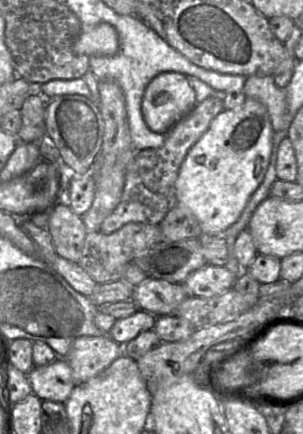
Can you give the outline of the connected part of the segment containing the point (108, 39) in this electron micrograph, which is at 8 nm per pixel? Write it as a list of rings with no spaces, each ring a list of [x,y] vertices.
[[[100,23],[91,29],[84,29],[73,45],[79,55],[113,56],[119,49],[116,29],[109,23]]]

